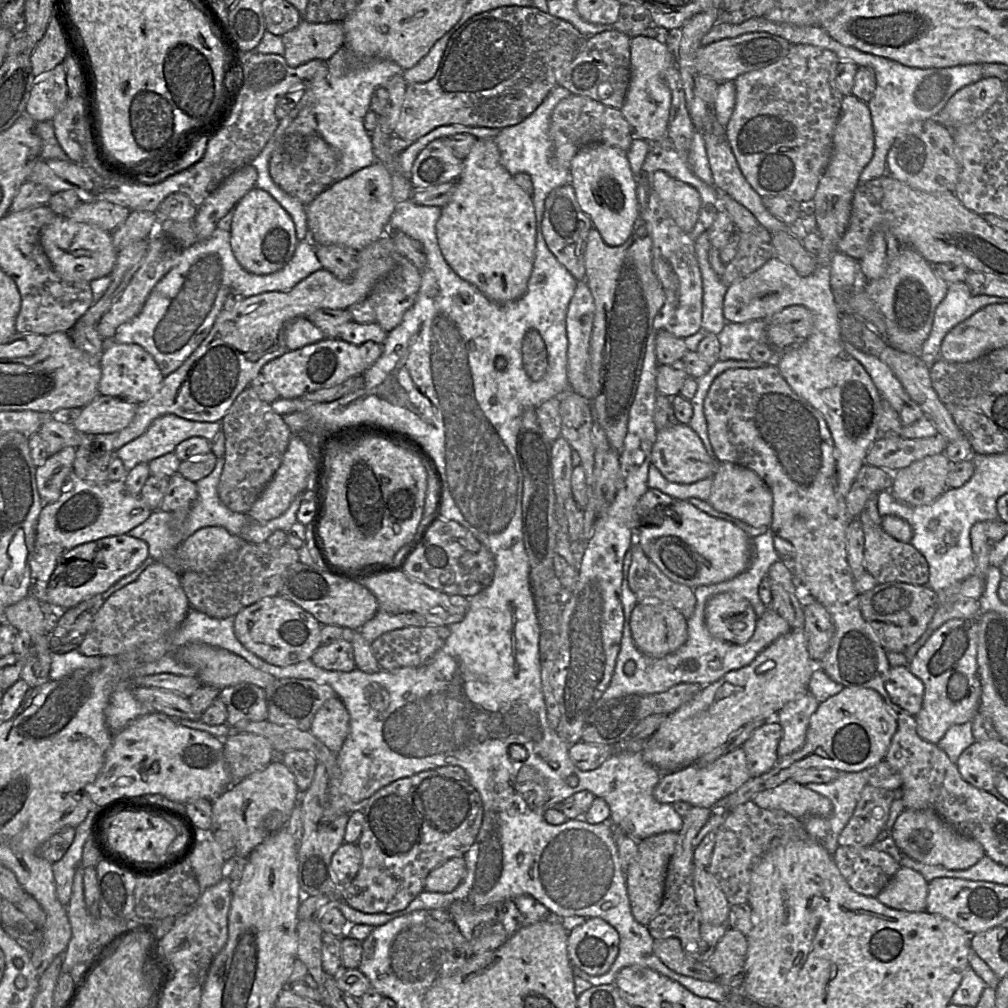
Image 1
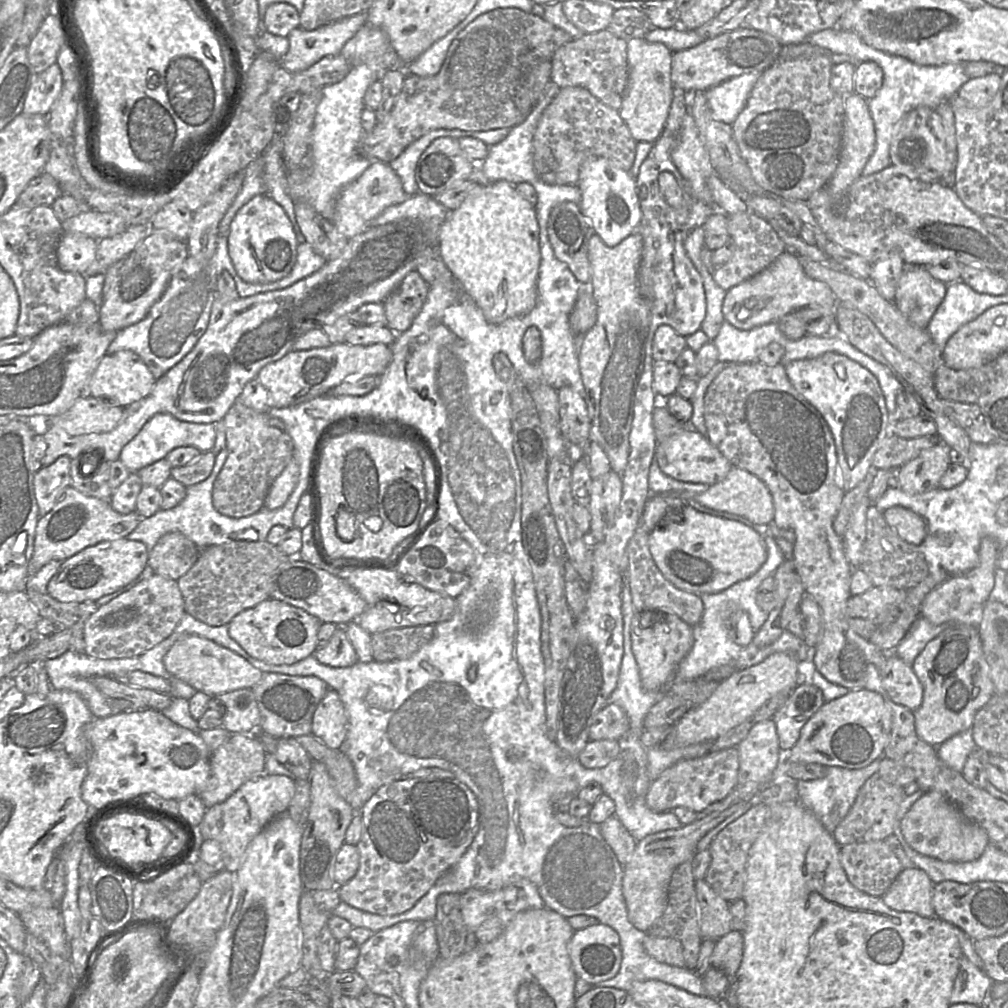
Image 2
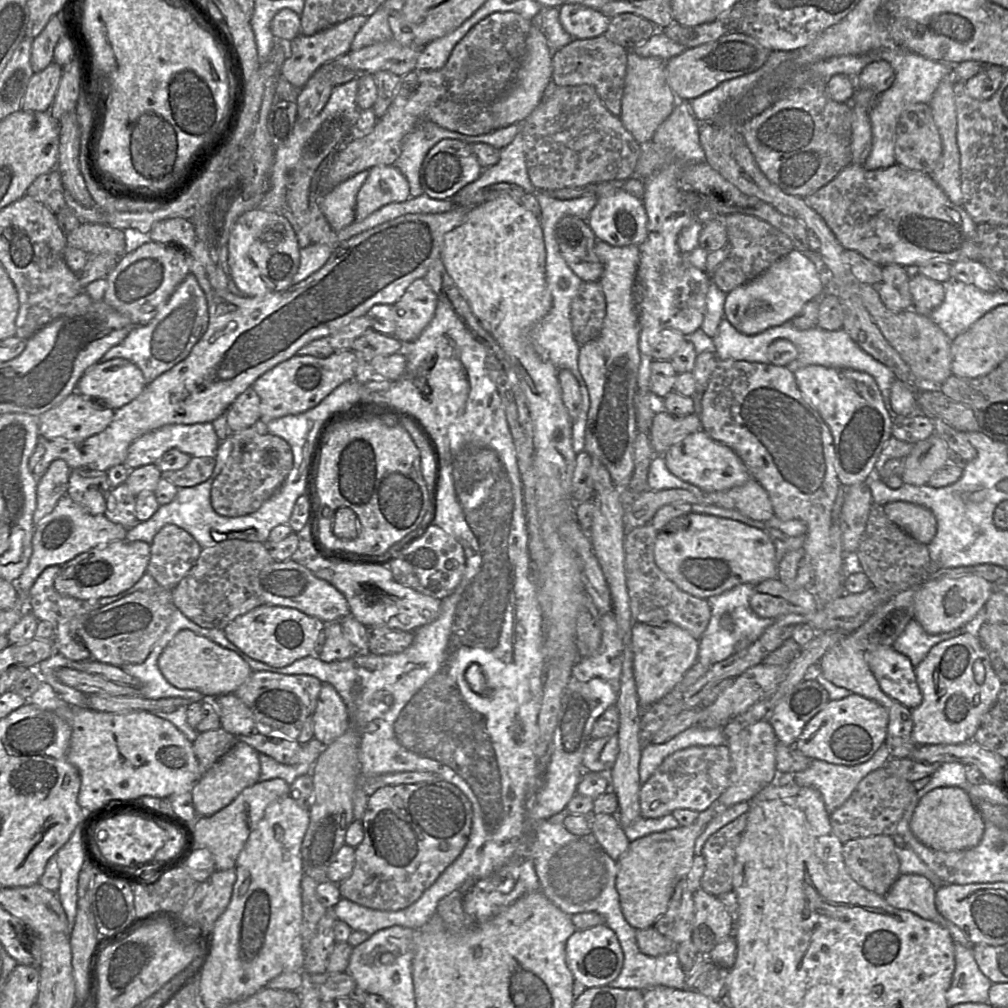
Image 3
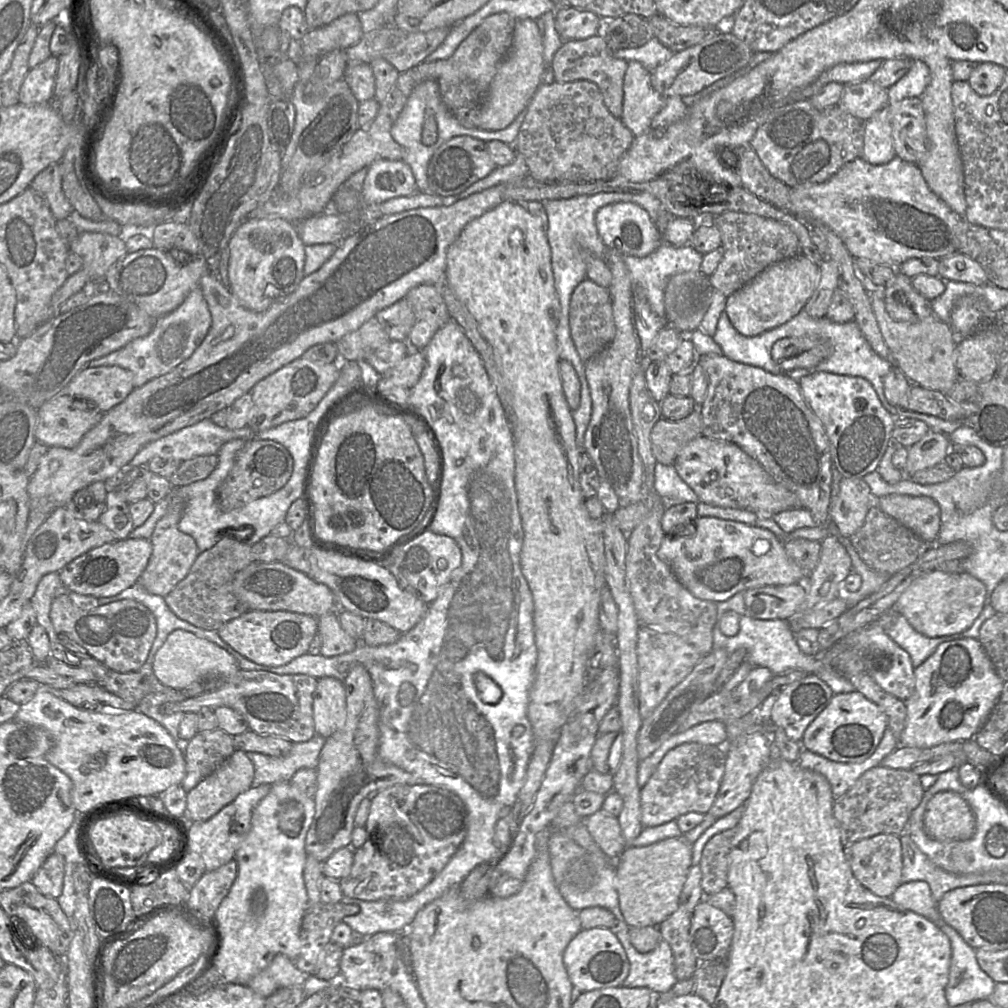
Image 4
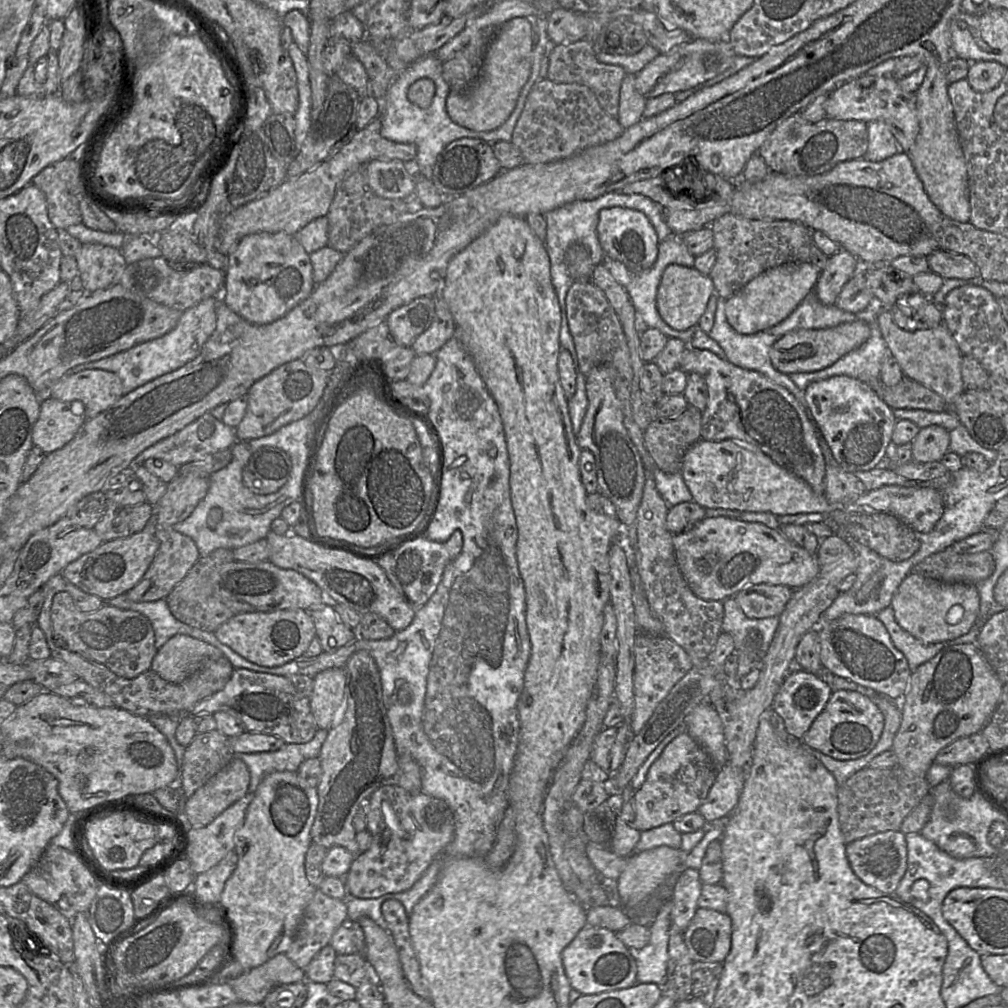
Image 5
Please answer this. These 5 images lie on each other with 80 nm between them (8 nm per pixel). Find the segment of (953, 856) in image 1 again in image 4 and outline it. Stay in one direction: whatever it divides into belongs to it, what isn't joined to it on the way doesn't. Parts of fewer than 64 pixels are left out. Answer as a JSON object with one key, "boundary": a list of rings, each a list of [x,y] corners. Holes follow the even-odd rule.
{"boundary":[[[953,791],[936,793],[927,803],[923,830],[939,841],[964,841],[976,830],[976,819],[968,803]]]}

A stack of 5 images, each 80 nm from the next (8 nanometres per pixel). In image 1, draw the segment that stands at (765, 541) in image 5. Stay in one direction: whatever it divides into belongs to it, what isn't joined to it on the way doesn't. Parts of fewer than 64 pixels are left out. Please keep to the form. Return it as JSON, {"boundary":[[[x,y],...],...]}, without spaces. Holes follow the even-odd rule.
{"boundary":[[[676,500],[662,521],[660,518],[654,522],[658,522],[657,525],[641,527],[635,534],[635,541],[660,571],[674,582],[694,589],[730,580],[749,565],[749,535],[732,522],[701,511],[688,500]]]}

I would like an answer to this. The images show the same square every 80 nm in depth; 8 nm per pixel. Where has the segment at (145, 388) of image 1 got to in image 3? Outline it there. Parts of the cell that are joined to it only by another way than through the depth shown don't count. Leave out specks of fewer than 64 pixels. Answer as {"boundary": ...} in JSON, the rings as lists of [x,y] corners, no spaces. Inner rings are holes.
{"boundary":[[[114,358],[103,362],[98,361],[91,367],[80,378],[76,392],[84,397],[94,397],[95,399],[88,400],[98,409],[109,407],[117,410],[138,397],[146,386],[143,373],[136,364],[124,358]]]}

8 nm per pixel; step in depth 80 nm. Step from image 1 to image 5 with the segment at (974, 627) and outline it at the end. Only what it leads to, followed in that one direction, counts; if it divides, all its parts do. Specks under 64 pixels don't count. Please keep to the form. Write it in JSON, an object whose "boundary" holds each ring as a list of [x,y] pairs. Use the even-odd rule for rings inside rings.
{"boundary":[[[960,644],[953,645],[939,651],[936,656],[929,661],[921,664],[914,672],[911,673],[907,690],[900,701],[901,705],[901,723],[900,727],[893,739],[893,744],[891,750],[895,753],[898,760],[897,767],[909,771],[915,774],[918,777],[925,777],[927,771],[933,764],[935,757],[937,754],[946,746],[954,742],[955,740],[963,737],[970,736],[972,734],[981,732],[984,726],[987,724],[989,719],[991,718],[993,712],[995,711],[1002,694],[1003,683],[996,675],[993,668],[990,666],[988,661],[986,660],[984,654],[975,644]]]}

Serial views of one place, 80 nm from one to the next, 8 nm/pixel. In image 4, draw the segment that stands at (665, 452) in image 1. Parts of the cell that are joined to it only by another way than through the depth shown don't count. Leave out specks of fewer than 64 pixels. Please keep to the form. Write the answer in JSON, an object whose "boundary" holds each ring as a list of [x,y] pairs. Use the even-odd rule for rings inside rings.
{"boundary":[[[700,435],[679,452],[673,466],[700,502],[748,510],[760,518],[772,518],[778,512],[800,508],[795,494],[777,483],[757,460],[731,442]]]}

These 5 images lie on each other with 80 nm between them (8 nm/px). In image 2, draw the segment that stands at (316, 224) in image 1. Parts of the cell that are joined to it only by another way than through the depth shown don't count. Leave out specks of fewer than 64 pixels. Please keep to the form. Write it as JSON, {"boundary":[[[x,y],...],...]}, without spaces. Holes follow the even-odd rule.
{"boundary":[[[372,161],[371,165],[356,180],[347,184],[340,191],[331,222],[341,234],[352,238],[367,229],[369,222],[387,207],[399,204],[407,197],[399,176],[390,165],[380,161]]]}

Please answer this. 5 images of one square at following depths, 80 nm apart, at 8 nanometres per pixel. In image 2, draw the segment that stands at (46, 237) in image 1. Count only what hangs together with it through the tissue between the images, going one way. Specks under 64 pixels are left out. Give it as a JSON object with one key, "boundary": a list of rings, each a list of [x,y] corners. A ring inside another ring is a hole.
{"boundary":[[[63,233],[57,247],[60,268],[84,273],[95,259],[98,241],[80,233]]]}

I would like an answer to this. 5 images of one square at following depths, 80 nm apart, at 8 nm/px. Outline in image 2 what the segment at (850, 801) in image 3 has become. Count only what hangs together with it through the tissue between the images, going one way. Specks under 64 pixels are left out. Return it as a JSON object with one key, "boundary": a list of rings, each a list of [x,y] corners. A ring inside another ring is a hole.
{"boundary":[[[877,773],[873,774],[862,785],[849,812],[833,831],[835,841],[844,846],[886,839],[893,833],[895,817],[905,797],[903,787],[887,783]]]}

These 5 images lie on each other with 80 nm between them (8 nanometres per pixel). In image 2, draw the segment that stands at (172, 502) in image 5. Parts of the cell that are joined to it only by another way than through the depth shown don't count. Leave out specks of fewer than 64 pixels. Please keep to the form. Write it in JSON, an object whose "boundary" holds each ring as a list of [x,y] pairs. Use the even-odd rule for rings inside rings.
{"boundary":[[[181,532],[162,536],[149,553],[148,565],[155,574],[178,581],[196,563],[201,549]]]}

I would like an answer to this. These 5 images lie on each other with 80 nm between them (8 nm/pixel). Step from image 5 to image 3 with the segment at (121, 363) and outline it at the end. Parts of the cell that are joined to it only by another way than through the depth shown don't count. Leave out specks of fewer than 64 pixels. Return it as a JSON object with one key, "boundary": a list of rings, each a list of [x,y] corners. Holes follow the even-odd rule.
{"boundary":[[[189,273],[148,324],[132,329],[121,343],[110,348],[99,361],[127,359],[139,367],[149,384],[190,354],[193,346],[206,332],[208,324],[205,294],[196,277]]]}

